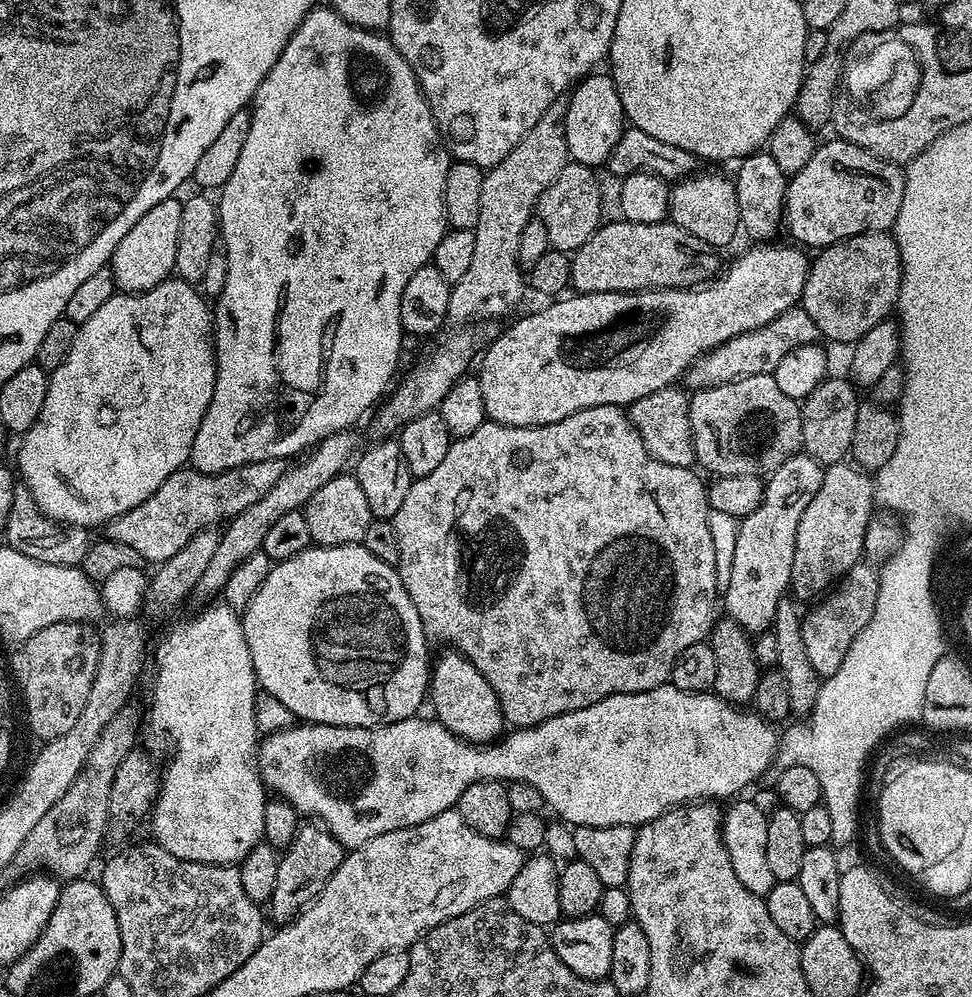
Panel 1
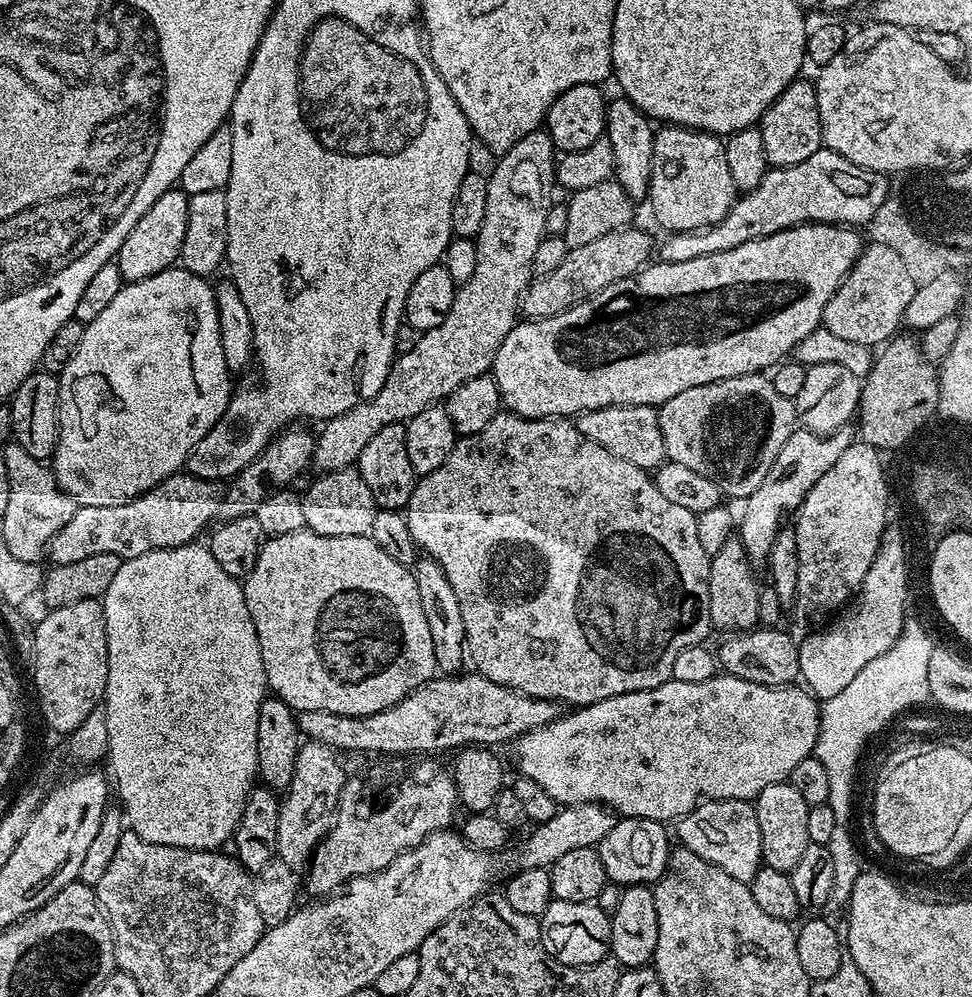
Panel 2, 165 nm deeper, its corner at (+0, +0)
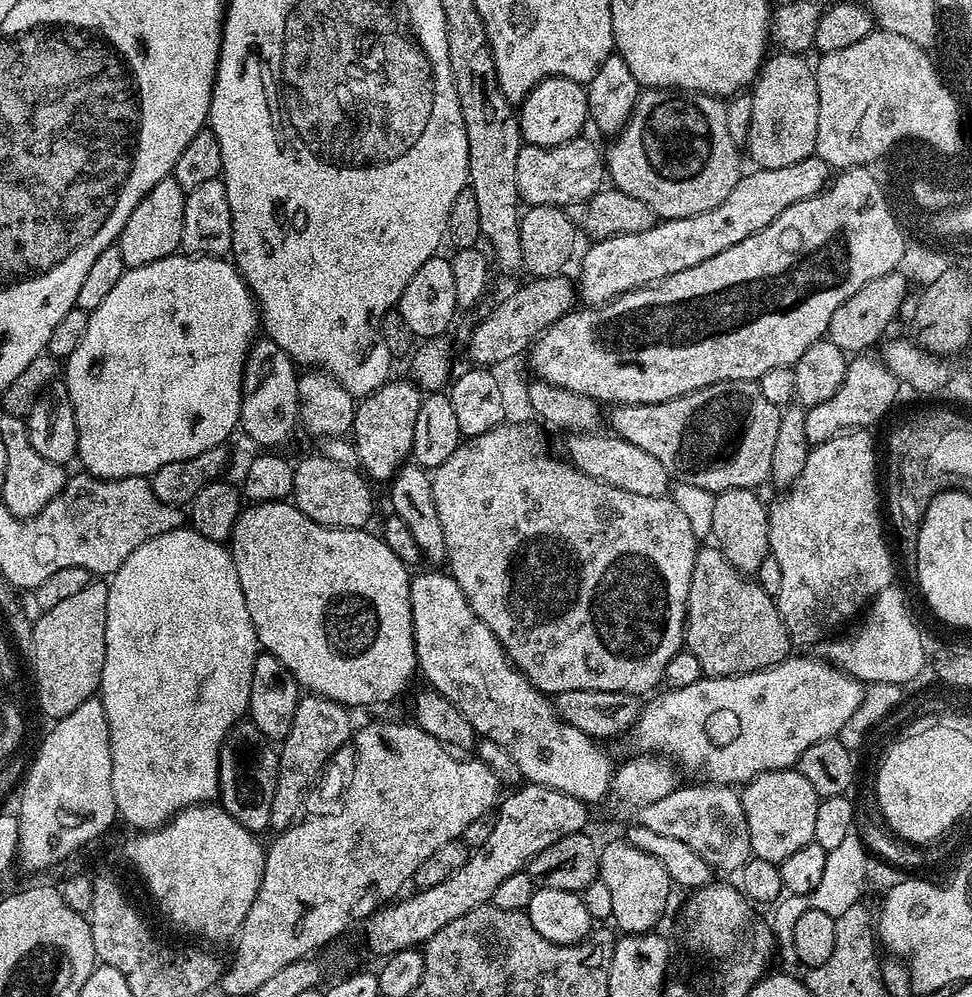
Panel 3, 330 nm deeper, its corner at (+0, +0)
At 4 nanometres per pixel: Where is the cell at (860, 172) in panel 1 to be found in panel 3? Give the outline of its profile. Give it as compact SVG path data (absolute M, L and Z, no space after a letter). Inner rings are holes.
M815 154L802 158L802 162L794 162L794 166L782 166L781 168L762 168L752 170L752 173L741 175L740 180L726 194L726 199L714 210L694 214L677 220L660 220L650 230L642 230L642 234L622 234L614 238L597 240L589 243L588 253L580 260L580 280L578 279L578 296L585 305L599 306L615 296L626 294L630 290L645 288L648 284L654 284L657 280L665 280L670 274L678 274L678 270L690 270L690 266L698 266L698 262L706 262L706 258L714 258L722 254L722 250L730 250L742 238L750 238L758 230L770 226L774 218L782 214L794 202L802 202L814 194L818 194L823 188L829 187L830 169L826 161Z

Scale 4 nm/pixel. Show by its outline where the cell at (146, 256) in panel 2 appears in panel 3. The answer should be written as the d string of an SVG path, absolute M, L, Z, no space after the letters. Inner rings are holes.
M170 175L158 182L154 190L147 192L138 206L134 206L130 218L126 218L126 226L120 232L118 241L125 269L158 262L158 258L171 256L180 248L185 195L184 188L178 186L175 175Z

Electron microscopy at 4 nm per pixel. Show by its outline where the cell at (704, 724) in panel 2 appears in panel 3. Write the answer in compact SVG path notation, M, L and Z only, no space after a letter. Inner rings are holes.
M796 656L776 664L772 668L767 668L761 672L747 672L741 676L714 676L694 682L694 686L682 686L681 688L668 688L661 691L661 696L653 695L652 701L645 703L640 709L640 716L631 730L630 739L636 743L635 751L640 754L663 754L671 758L678 765L681 773L689 772L689 777L699 778L709 784L726 784L729 786L743 786L748 781L753 780L760 772L777 772L783 768L792 768L800 761L802 750L807 750L809 746L814 746L814 742L822 742L831 736L839 737L840 732L850 717L856 713L858 706L864 701L866 691L865 685L861 681L848 676L840 668L835 668L833 664L827 663L819 658L808 656Z

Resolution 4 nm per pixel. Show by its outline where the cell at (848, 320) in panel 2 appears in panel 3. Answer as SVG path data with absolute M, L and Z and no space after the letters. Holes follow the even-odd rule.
M900 270L882 274L866 282L866 286L858 290L858 294L846 298L846 302L842 302L838 310L834 310L834 318L830 318L826 339L847 354L864 354L872 350L876 343L877 345L881 343L880 335L895 322L896 315L899 314L900 307L908 296L908 286L910 286L910 280Z

